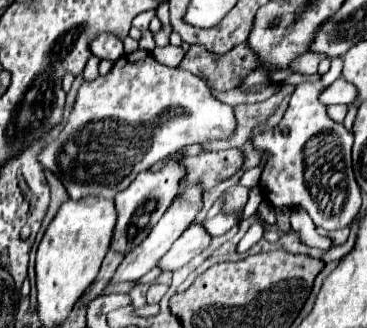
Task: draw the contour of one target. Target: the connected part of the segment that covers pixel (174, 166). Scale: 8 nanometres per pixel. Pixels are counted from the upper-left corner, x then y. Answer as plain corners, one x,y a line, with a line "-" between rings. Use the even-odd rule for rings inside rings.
176,156
160,172
140,172
136,180
124,192
116,196
118,222
116,222
112,244
110,244
114,252
128,254
130,250
134,250
134,246
138,246
146,238
146,234
150,234
154,222
158,222
162,214
166,212
166,208
172,204
176,196
176,188
178,188
178,178
182,178
182,174
184,174
182,158

